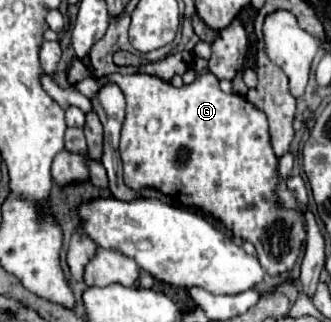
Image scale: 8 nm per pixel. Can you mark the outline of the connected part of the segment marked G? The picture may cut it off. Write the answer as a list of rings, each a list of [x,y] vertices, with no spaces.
[[[203,73],[197,77],[195,83],[183,85],[181,89],[173,87],[171,83],[153,77],[153,75],[109,75],[101,79],[83,79],[75,83],[75,89],[85,97],[93,97],[99,91],[103,81],[117,83],[127,99],[127,117],[121,129],[121,161],[123,161],[123,175],[125,185],[139,191],[143,187],[159,189],[161,193],[169,195],[177,203],[185,207],[195,207],[207,215],[219,219],[235,237],[249,241],[257,249],[257,259],[263,265],[265,273],[277,277],[281,273],[289,273],[297,259],[305,253],[305,221],[303,221],[303,207],[287,209],[279,205],[275,197],[277,189],[277,165],[279,159],[275,157],[269,131],[267,131],[267,117],[253,107],[245,97],[233,93],[227,95],[219,89],[219,79],[213,73]]]

